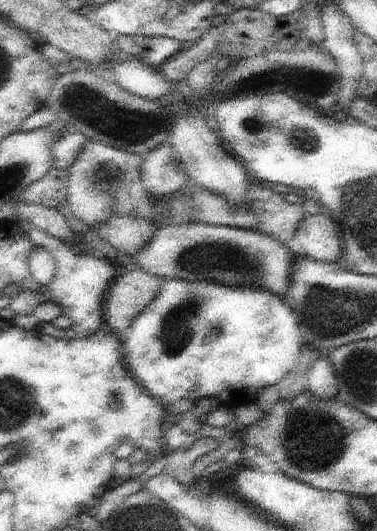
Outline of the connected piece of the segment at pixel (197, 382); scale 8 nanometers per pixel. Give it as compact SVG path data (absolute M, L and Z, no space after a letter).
M166 279L160 295L134 320L128 332L122 338L123 354L127 367L135 380L154 398L160 400L161 405L169 409L181 399L190 399L198 402L201 398L218 398L220 404L232 410L241 404L252 403L258 392L271 385L276 385L288 372L292 371L299 362L301 348L305 344L300 332L300 320L289 304L282 302L283 298L271 291L253 287L228 287L209 281L188 281L184 279Z

